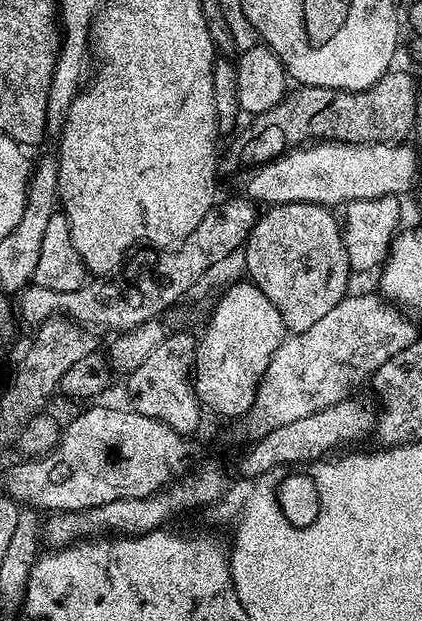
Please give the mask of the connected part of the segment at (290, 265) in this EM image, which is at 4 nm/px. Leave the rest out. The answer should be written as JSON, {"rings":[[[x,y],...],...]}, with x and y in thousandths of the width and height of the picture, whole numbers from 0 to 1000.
{"rings":[[[647,329],[633,338],[618,340],[607,351],[604,364],[592,370],[588,388],[578,391],[573,401],[573,414],[578,412],[578,432],[588,436],[585,449],[595,456],[611,461],[611,467],[621,467],[621,473],[630,473],[630,480],[640,483],[666,507],[675,530],[685,536],[725,533],[744,522],[761,517],[782,499],[791,499],[801,493],[806,483],[815,481],[825,464],[825,444],[829,446],[829,433],[825,425],[820,396],[810,378],[810,361],[803,353],[787,349],[789,337],[763,329]]]}

